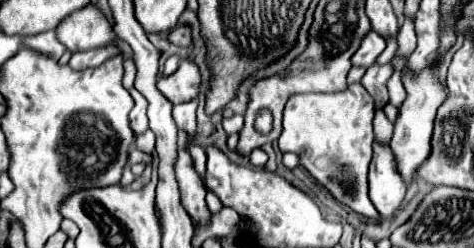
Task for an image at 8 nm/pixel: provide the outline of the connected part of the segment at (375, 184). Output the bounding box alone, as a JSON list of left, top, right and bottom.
[368,140,407,220]

